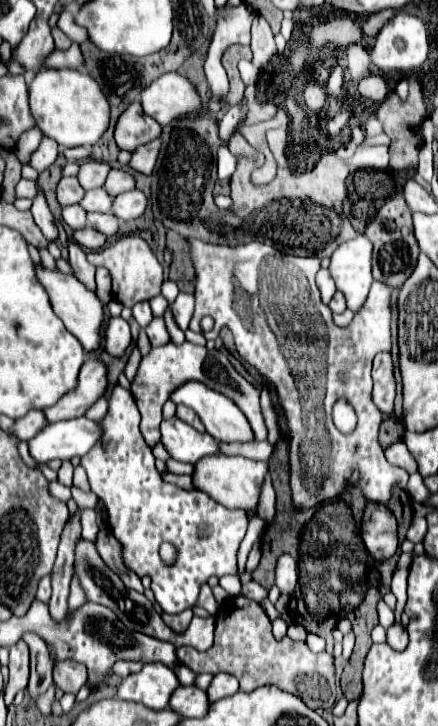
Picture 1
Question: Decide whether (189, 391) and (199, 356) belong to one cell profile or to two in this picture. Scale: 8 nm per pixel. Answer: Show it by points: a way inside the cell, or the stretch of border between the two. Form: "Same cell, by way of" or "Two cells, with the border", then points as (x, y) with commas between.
Two cells, with the border (169, 398), (170, 394), (180, 384), (184, 384), (188, 380), (199, 380), (206, 383), (206, 386), (230, 398), (241, 410)

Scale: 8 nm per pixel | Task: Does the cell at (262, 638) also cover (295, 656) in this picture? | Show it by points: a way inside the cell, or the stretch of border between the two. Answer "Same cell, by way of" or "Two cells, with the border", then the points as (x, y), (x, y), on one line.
Same cell, by way of (273, 659)

